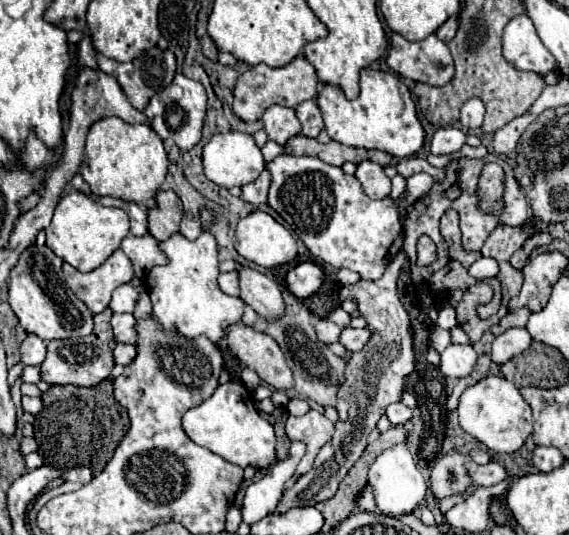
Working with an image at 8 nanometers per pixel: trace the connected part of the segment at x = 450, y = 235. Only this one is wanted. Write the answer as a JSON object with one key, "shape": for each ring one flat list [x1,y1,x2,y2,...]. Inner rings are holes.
{"shape":[[447,210,441,216,439,222,441,228,441,236,445,238,447,246,449,246,449,254,453,260,459,260,461,264,465,264,465,268,469,268,475,260,481,258,481,252,465,252,461,246,461,230,459,230,459,216,455,210]]}

